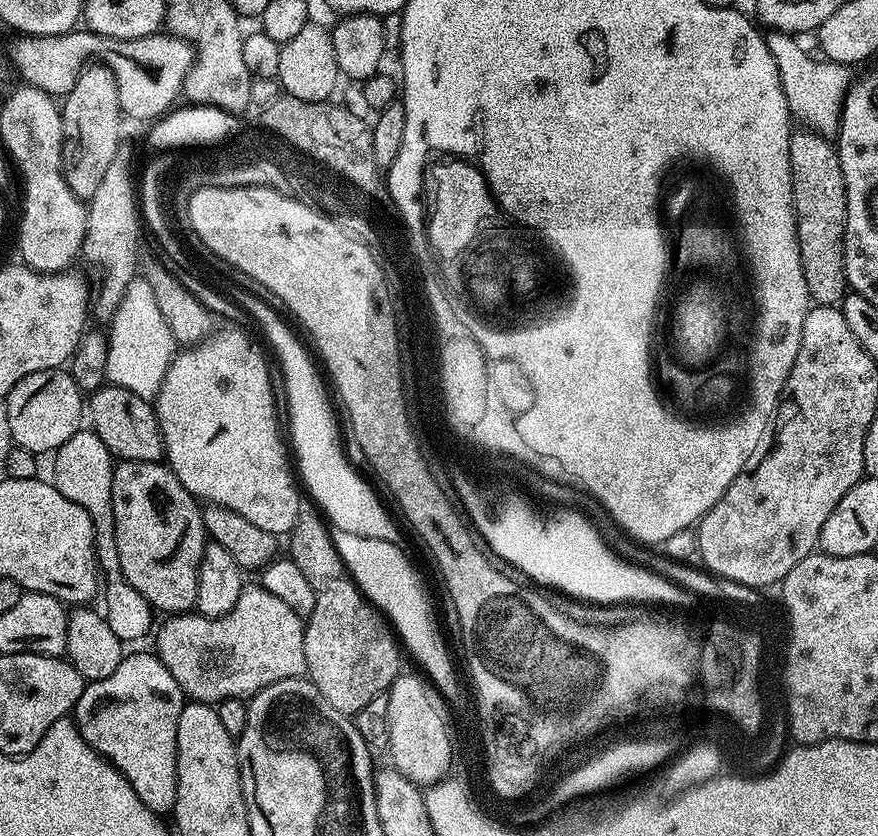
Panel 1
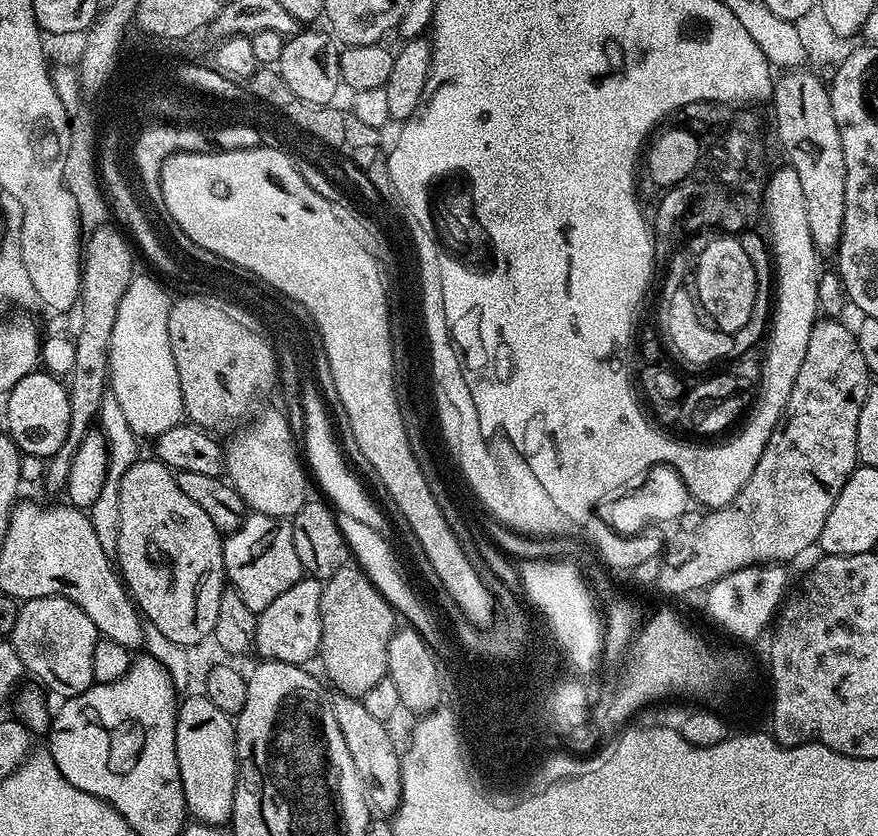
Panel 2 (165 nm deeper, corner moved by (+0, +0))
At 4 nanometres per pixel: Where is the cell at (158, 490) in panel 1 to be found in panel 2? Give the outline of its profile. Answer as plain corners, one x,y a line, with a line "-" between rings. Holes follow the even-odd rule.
139,458
122,476
118,490
118,544
115,563
118,572
143,619
158,626
170,642
185,646
200,644
211,637
218,622
218,602
226,587
222,534
191,498
182,494
172,469
158,459

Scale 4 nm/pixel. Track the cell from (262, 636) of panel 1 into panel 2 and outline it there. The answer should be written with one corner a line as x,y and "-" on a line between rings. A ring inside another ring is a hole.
301,578
297,584
290,586
290,590
286,590
286,594
274,598
274,602
270,602
270,606
258,614
255,655
266,660
281,660
301,666
307,665
307,660
315,661
322,638
321,602
321,581
311,578

